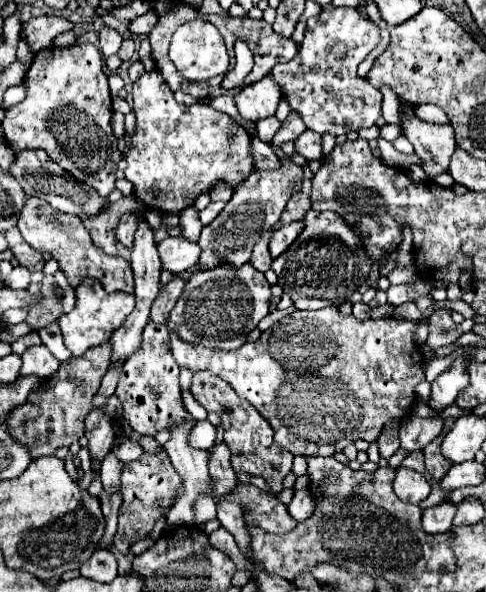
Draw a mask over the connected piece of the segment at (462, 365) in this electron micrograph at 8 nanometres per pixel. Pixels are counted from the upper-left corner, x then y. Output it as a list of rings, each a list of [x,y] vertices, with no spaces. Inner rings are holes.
[[[460,358],[454,362],[454,366],[450,370],[446,370],[444,374],[440,374],[434,382],[432,382],[432,398],[430,398],[430,406],[442,410],[448,404],[454,404],[456,396],[460,394],[460,390],[464,390],[464,386],[468,384],[468,372],[466,372],[466,362]]]

